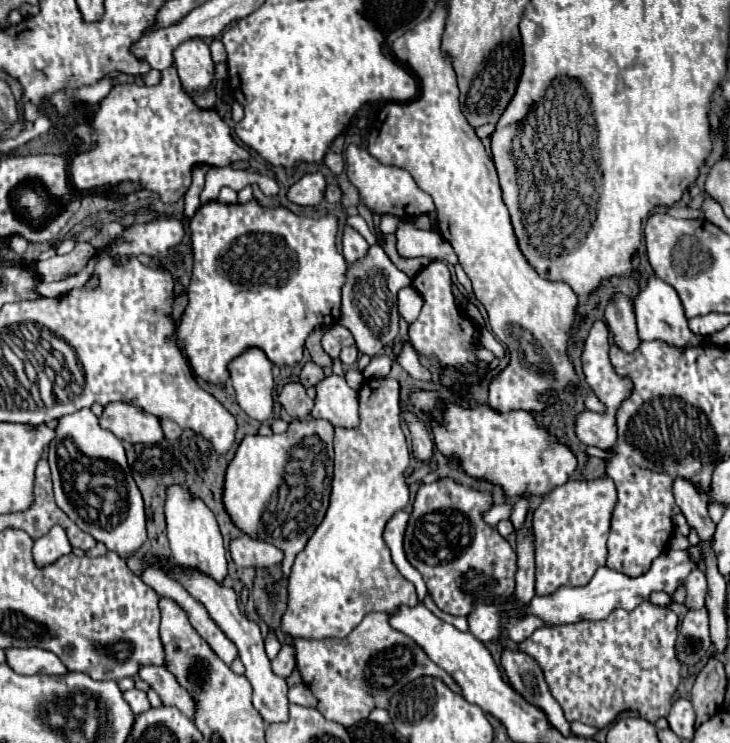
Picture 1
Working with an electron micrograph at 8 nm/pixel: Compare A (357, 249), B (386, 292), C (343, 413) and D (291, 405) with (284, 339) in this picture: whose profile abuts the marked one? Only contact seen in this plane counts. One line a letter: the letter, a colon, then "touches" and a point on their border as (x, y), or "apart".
A: touches (345, 258)
B: touches (340, 292)
C: apart
D: apart

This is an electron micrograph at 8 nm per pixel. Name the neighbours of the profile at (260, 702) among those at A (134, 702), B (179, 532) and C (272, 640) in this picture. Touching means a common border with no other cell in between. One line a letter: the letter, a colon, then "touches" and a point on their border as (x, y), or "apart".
A: apart
B: touches (198, 572)
C: touches (265, 650)

